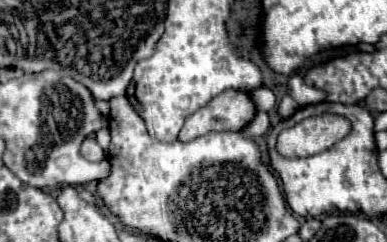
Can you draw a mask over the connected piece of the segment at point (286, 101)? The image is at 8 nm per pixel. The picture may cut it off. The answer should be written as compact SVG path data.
M286 94L286 96L278 102L278 114L280 114L282 118L288 118L288 116L294 114L294 112L296 112L296 100Z

